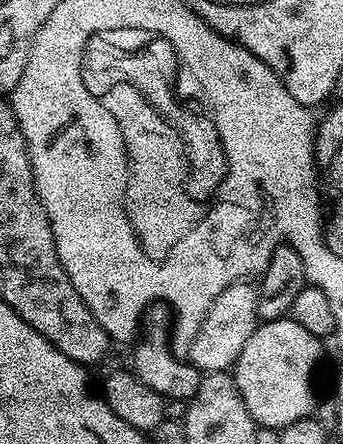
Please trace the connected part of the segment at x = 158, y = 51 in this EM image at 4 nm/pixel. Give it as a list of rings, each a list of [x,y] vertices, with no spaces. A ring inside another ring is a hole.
[[[95,37],[89,39],[86,48],[82,50],[82,74],[86,80],[86,88],[88,93],[99,95],[102,91],[112,89],[116,85],[128,85],[131,89],[136,89],[136,93],[140,93],[143,99],[148,101],[148,105],[152,105],[152,109],[156,109],[156,113],[160,113],[168,121],[168,125],[172,125],[172,129],[176,129],[176,133],[180,137],[180,141],[184,143],[186,156],[188,157],[188,165],[190,172],[186,178],[186,191],[192,198],[199,201],[210,201],[218,194],[218,187],[224,181],[226,176],[226,155],[222,152],[222,143],[216,137],[213,126],[204,124],[198,120],[198,115],[194,111],[189,111],[180,100],[174,96],[174,70],[179,70],[180,64],[177,55],[174,54],[173,45],[167,39],[151,38],[150,43],[146,43],[143,47],[138,47],[135,51],[121,51],[114,43],[102,39],[106,37]]]

